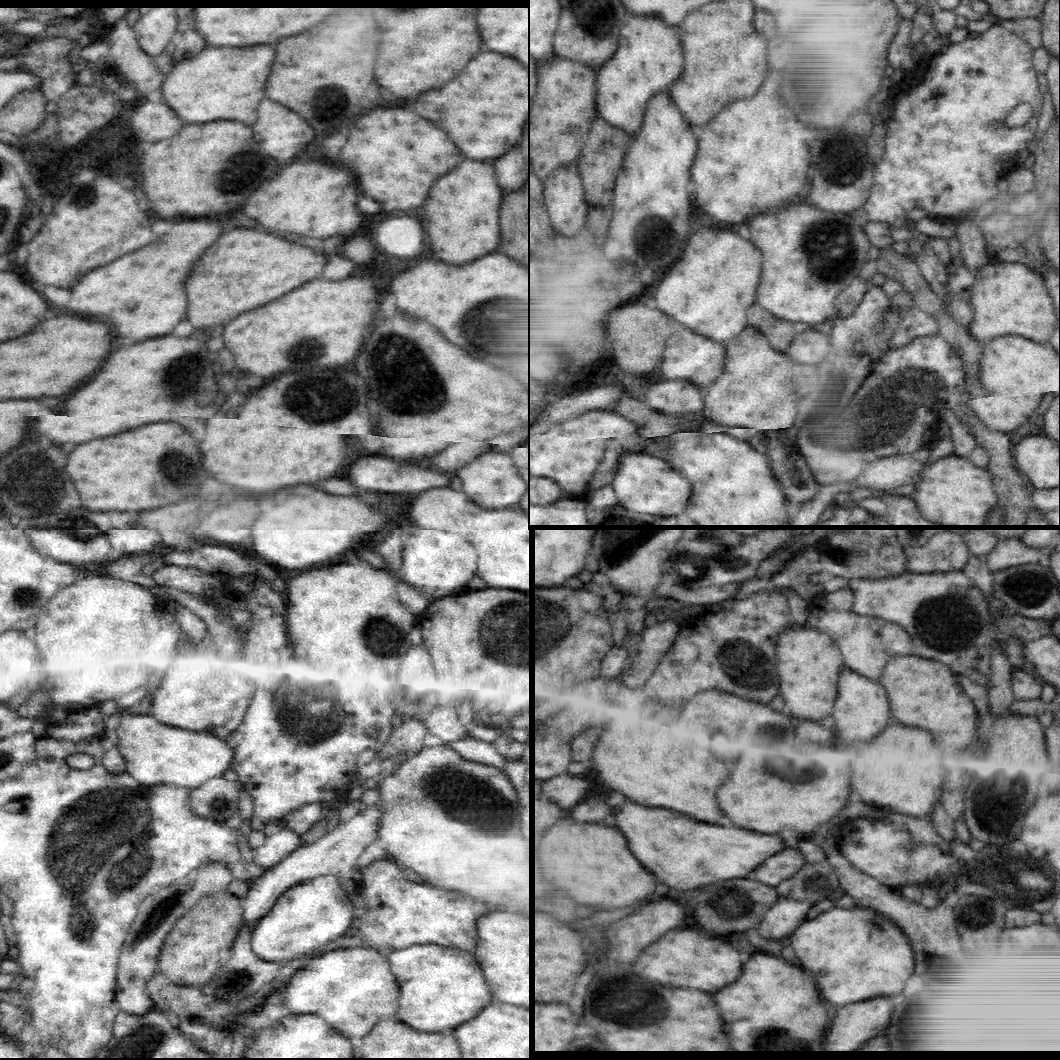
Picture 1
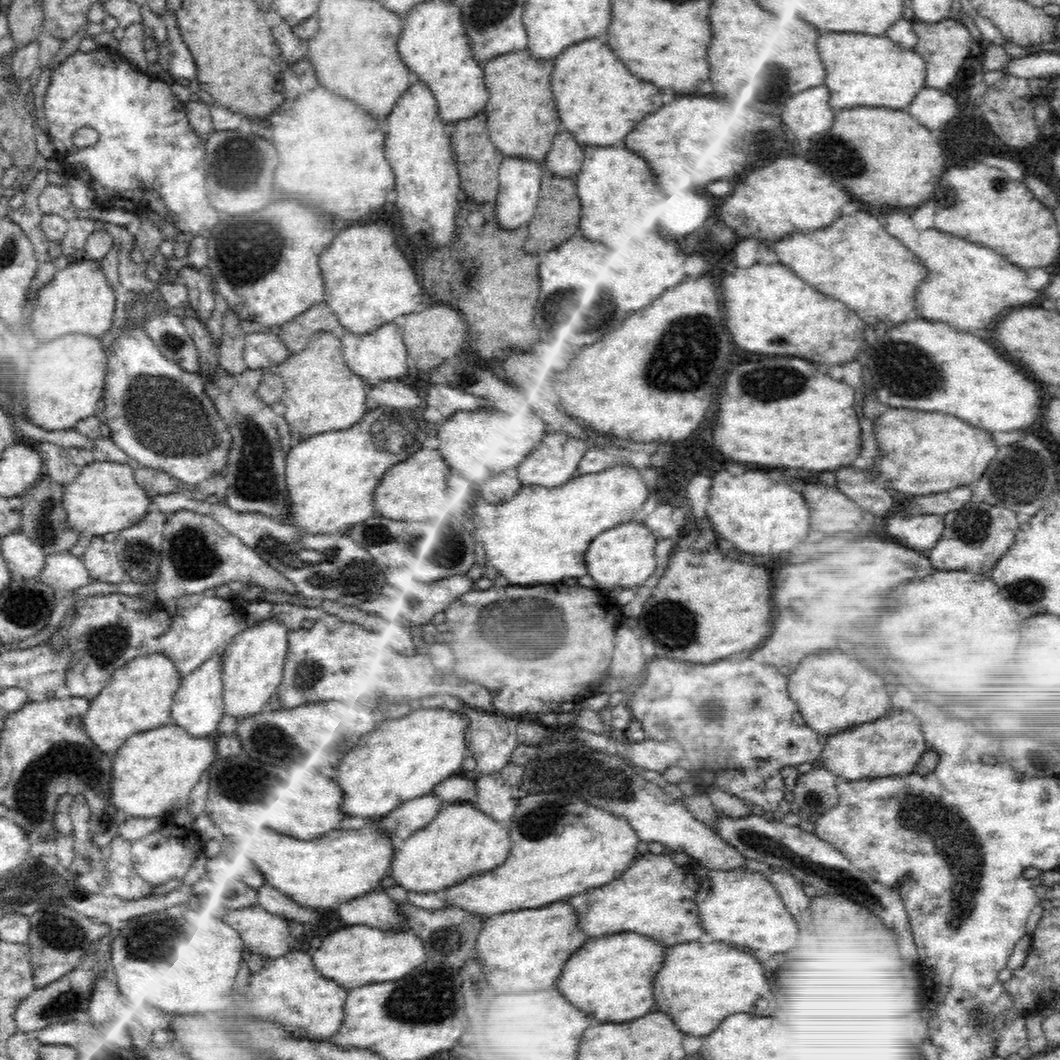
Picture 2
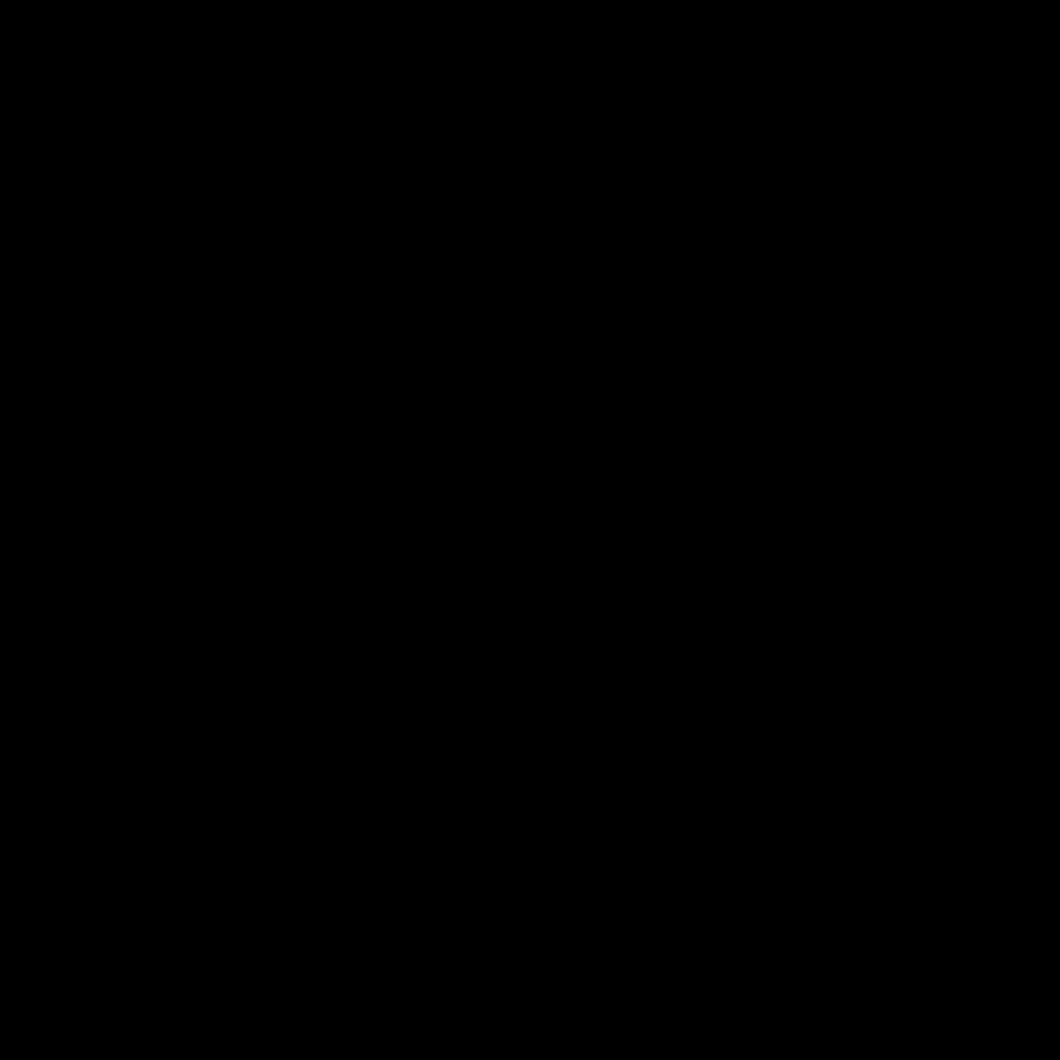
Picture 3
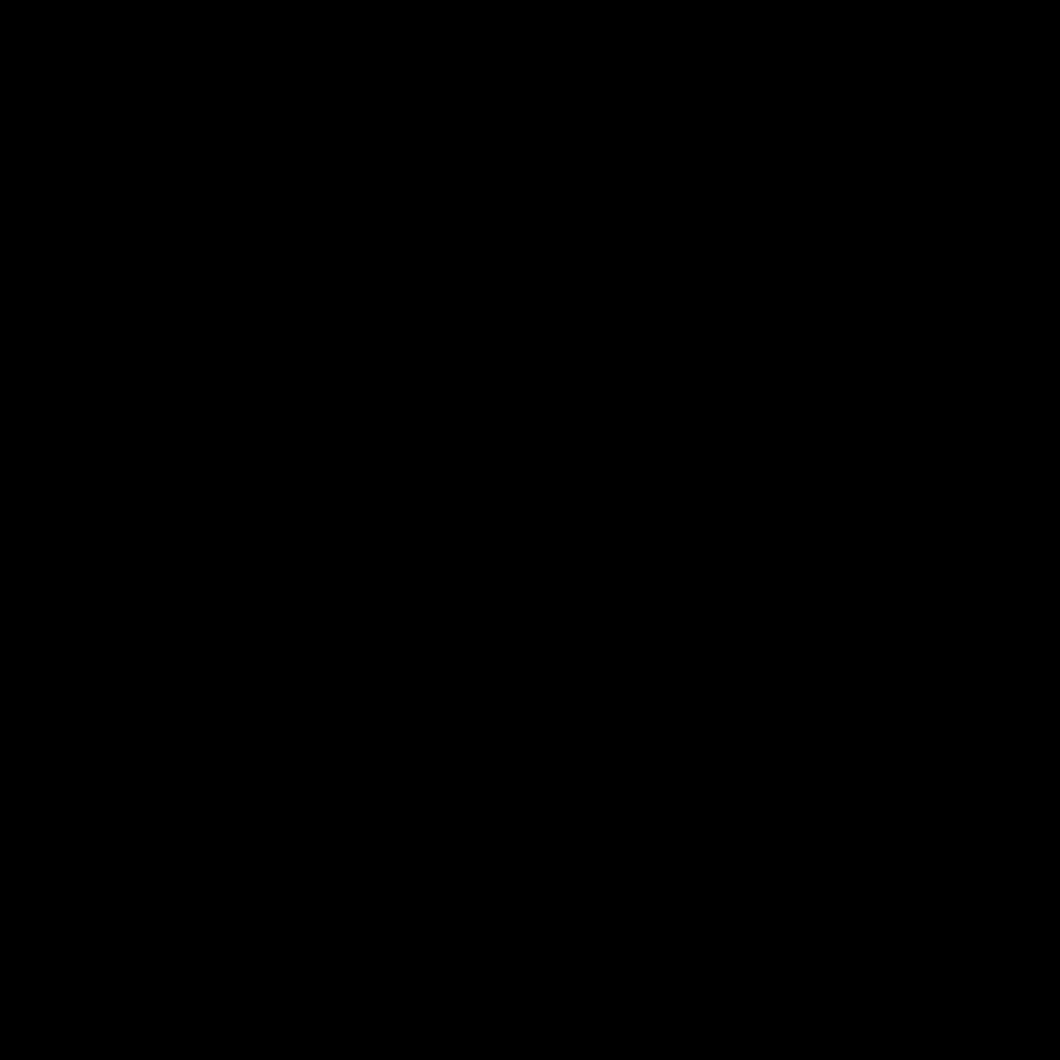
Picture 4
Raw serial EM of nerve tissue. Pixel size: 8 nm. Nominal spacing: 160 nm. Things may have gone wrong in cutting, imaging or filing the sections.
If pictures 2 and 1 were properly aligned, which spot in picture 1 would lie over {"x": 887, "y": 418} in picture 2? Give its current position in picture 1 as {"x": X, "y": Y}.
{"x": 166, "y": 433}

